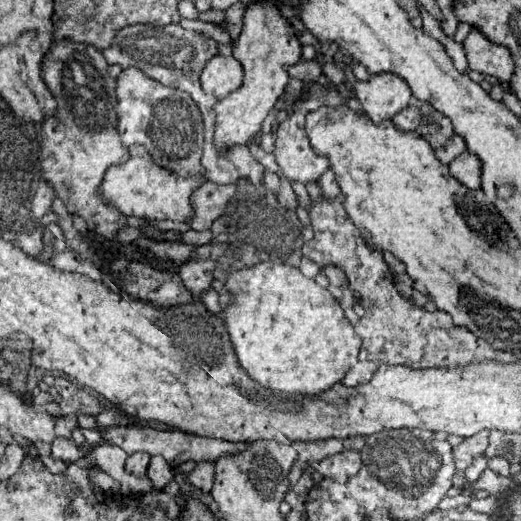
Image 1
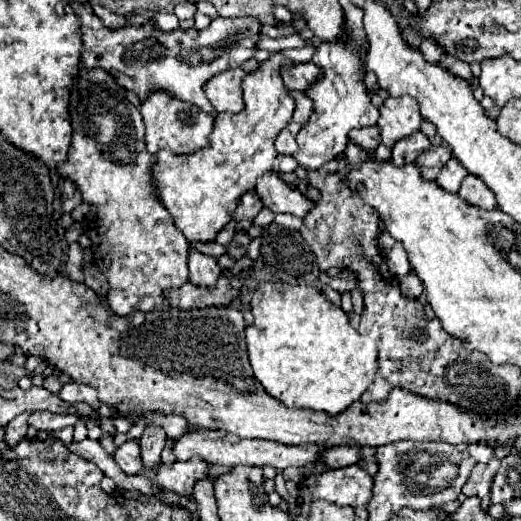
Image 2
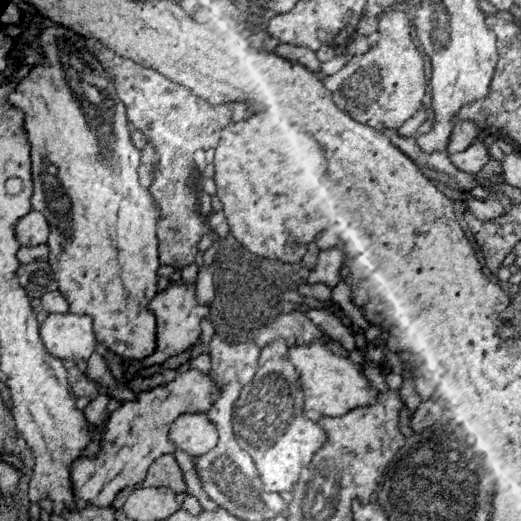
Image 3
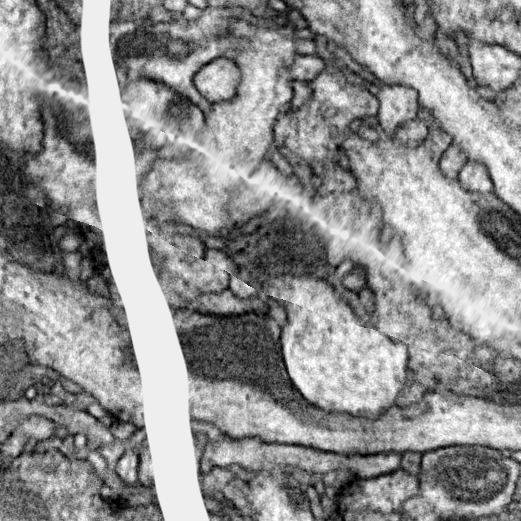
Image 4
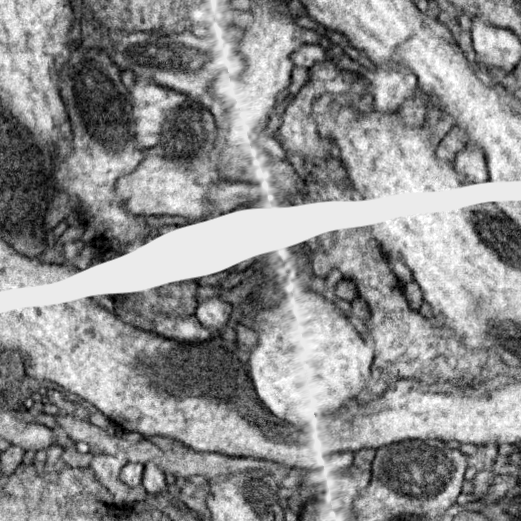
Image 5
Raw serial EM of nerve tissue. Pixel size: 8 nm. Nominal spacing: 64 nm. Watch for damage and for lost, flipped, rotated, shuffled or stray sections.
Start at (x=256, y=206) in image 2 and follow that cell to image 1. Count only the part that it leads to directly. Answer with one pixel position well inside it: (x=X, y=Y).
(x=209, y=201)

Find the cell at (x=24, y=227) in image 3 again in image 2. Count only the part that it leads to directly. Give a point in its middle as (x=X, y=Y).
(x=476, y=192)

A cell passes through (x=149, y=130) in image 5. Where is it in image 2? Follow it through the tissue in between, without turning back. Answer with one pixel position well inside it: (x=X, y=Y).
(x=177, y=126)

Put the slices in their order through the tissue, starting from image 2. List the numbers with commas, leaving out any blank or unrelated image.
2, 4, 5, 1, 3

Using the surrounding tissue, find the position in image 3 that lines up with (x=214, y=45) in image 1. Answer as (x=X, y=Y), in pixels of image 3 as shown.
(x=187, y=462)

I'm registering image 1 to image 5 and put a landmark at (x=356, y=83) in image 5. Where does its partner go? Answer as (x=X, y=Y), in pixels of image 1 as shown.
(x=350, y=98)

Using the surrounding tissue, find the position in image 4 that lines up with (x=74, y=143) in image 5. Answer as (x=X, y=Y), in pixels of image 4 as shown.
(x=44, y=142)

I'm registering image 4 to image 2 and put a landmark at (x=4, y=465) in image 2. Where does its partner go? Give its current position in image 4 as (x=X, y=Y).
(x=5, y=475)

